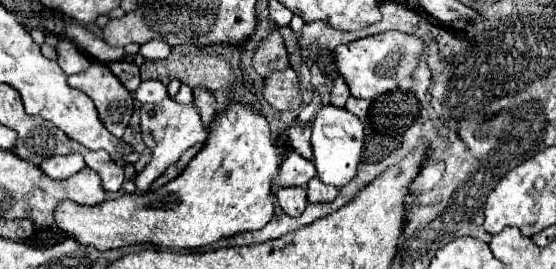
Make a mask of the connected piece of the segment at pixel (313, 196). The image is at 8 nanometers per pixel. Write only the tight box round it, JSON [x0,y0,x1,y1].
[306,177,338,203]

